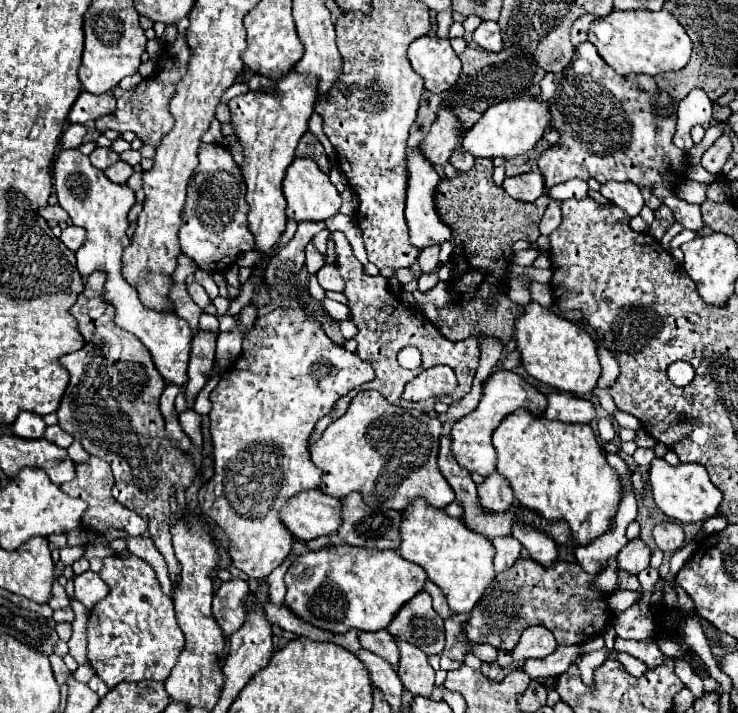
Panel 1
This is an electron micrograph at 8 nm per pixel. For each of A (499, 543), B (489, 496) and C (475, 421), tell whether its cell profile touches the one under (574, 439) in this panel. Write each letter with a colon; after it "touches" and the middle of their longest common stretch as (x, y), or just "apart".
A: apart
B: touches (508, 486)
C: touches (500, 423)

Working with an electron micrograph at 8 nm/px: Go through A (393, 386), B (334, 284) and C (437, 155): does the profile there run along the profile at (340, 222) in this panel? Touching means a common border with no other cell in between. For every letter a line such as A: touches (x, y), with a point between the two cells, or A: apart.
A: touches (349, 243)
B: apart
C: apart

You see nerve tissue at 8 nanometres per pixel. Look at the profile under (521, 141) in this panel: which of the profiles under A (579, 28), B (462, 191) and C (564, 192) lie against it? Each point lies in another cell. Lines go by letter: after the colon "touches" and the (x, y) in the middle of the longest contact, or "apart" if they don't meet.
A: apart
B: touches (484, 157)
C: apart

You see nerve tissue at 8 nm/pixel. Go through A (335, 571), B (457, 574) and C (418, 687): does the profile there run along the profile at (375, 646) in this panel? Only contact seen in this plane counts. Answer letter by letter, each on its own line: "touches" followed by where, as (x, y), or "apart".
A: touches (373, 631)
B: apart
C: touches (398, 653)

